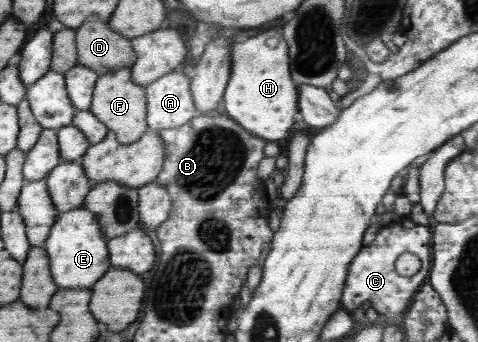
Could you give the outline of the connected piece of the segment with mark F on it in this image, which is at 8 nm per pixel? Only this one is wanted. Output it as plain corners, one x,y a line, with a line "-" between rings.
130,68
101,75
93,87
92,104
89,110
99,121
103,122
109,131
115,133
121,144
137,142
146,128
146,93
145,86
132,80

